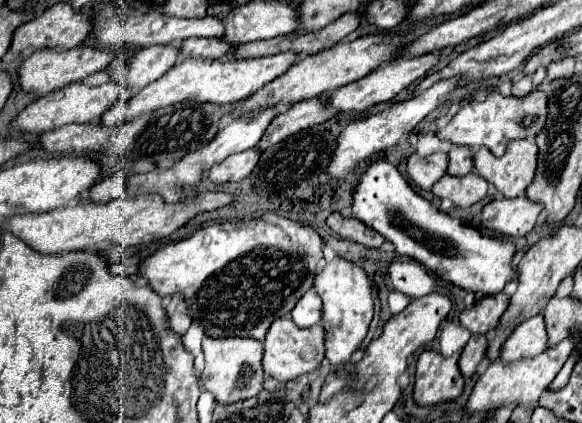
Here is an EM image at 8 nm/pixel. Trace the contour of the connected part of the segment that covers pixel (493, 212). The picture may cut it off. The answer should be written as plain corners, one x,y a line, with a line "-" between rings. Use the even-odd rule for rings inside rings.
526,194
514,200
492,200
482,208
482,224
502,236
524,236
536,222
544,206
526,198

